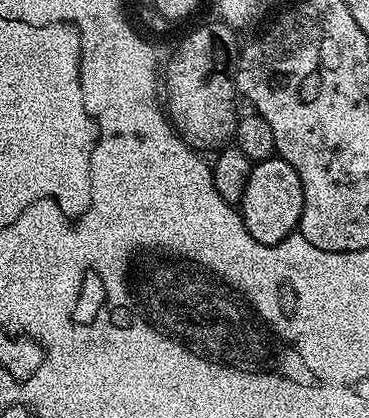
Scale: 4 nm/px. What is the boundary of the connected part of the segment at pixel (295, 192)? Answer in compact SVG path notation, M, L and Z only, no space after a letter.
M275 156L251 165L248 188L244 188L240 203L240 213L248 232L260 240L260 244L271 246L295 233L302 221L303 208L304 188L300 184L300 176L296 176L296 168L292 168L290 162Z

